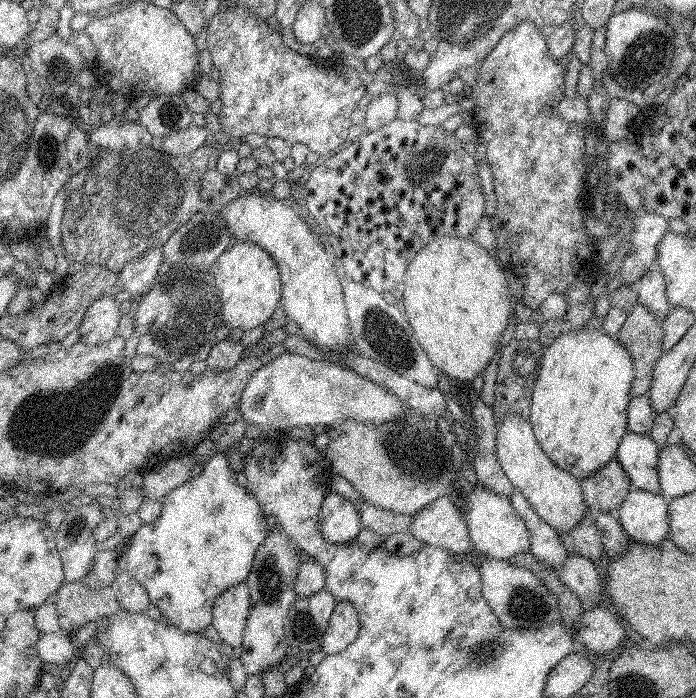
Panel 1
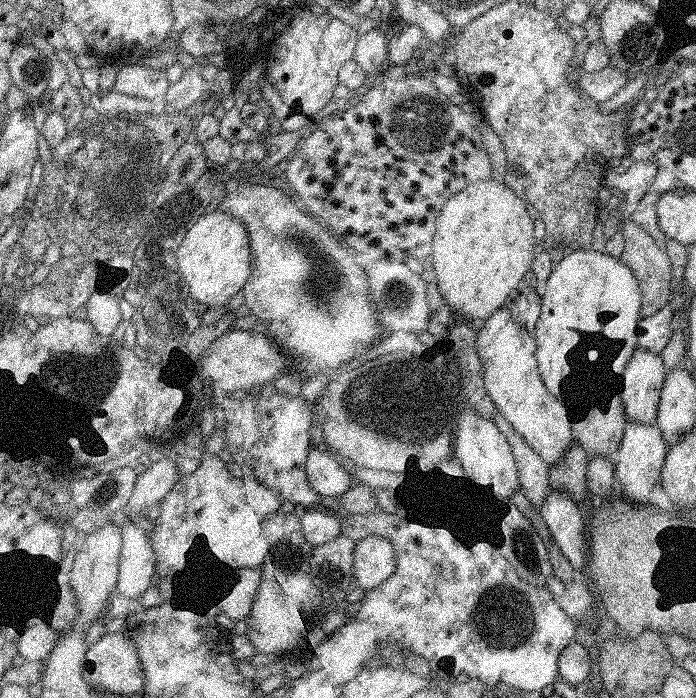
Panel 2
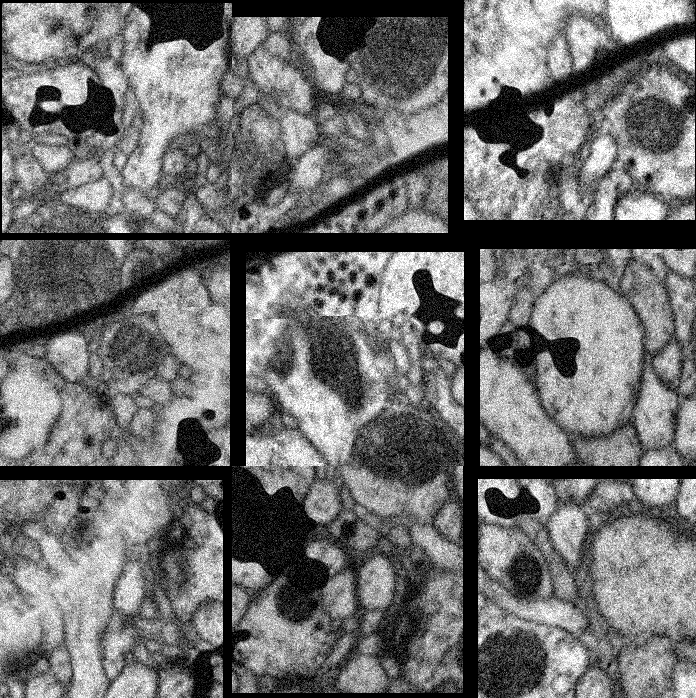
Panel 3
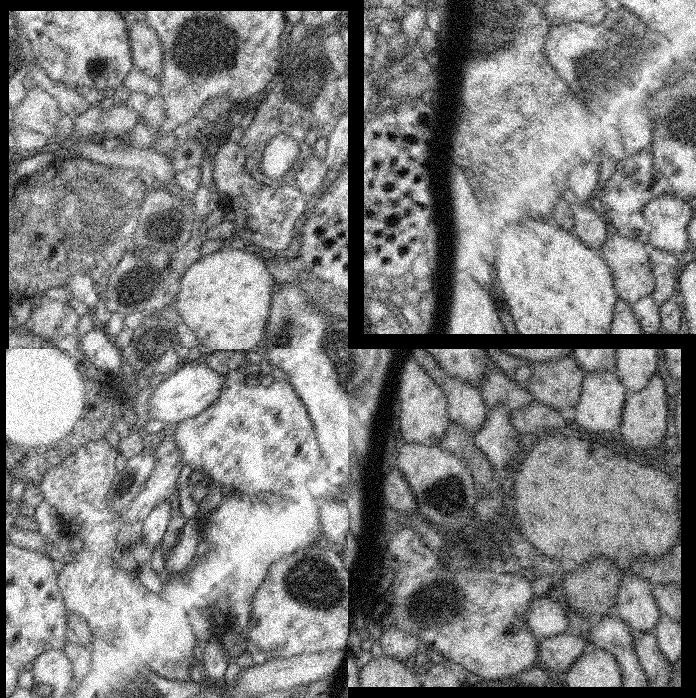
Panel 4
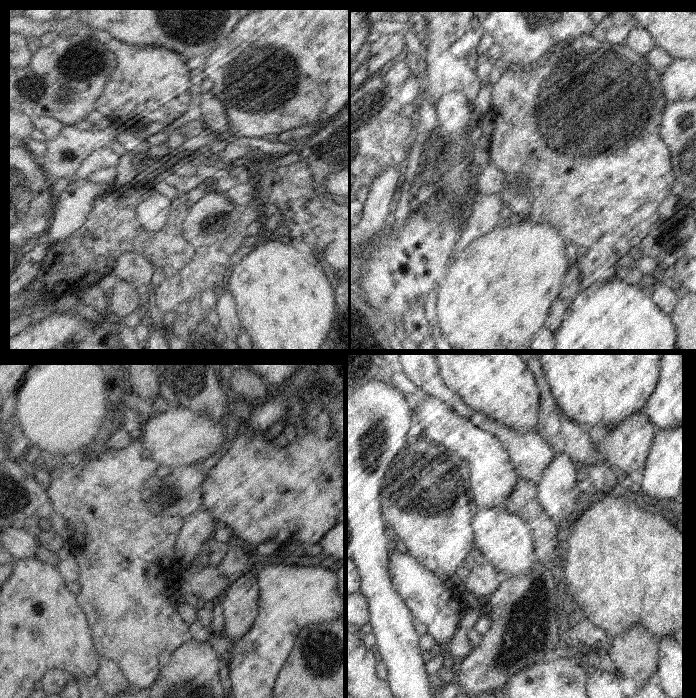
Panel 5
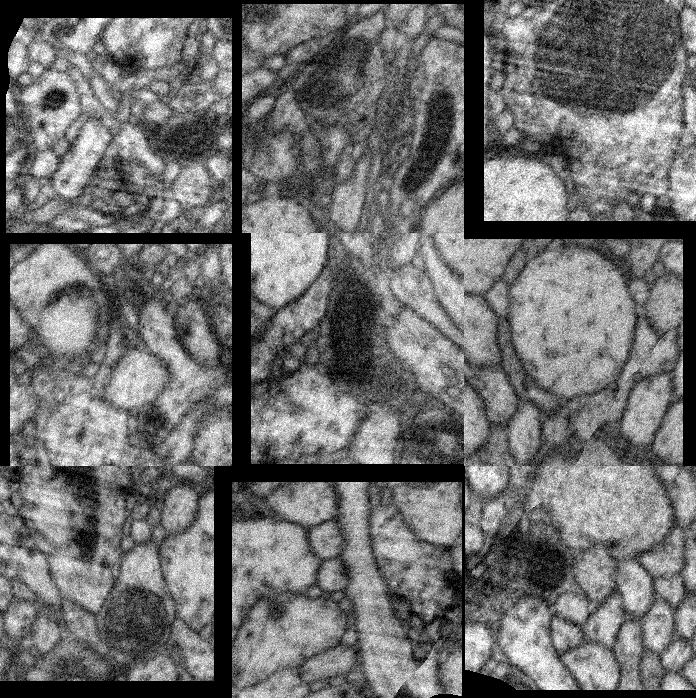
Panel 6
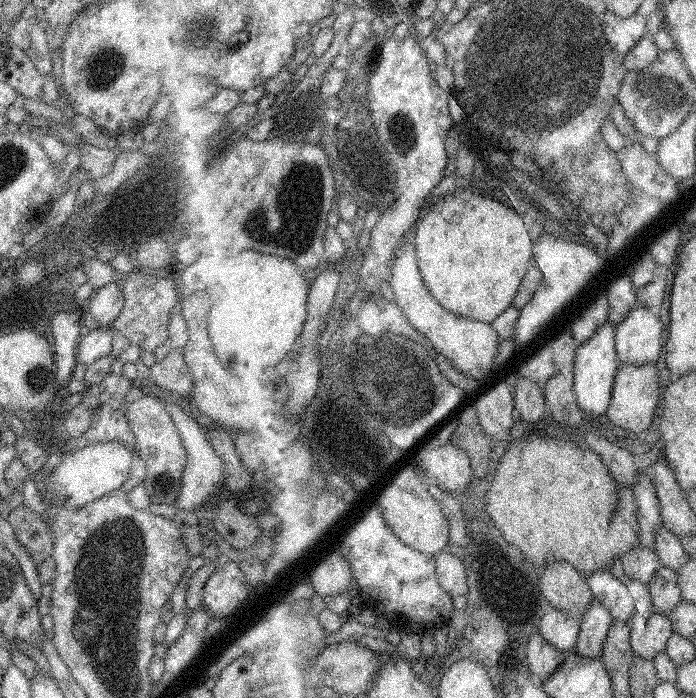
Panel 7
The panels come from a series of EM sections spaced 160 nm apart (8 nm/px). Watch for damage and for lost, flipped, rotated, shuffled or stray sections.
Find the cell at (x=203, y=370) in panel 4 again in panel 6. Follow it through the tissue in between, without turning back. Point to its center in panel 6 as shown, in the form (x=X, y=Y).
(x=137, y=379)

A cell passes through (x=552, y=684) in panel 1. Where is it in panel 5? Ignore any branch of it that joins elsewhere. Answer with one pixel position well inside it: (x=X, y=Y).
(x=603, y=690)

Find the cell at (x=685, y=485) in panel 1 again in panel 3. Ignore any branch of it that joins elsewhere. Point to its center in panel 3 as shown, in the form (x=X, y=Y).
(x=693, y=433)

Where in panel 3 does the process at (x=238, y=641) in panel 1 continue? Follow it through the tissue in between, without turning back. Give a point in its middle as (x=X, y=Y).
(x=216, y=623)

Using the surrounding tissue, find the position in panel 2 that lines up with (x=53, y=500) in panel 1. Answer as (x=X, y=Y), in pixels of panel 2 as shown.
(x=77, y=477)

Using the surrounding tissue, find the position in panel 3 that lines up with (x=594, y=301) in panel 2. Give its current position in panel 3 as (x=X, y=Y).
(x=593, y=343)

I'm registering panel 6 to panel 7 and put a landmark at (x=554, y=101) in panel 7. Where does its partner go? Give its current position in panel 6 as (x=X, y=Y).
(x=620, y=94)

